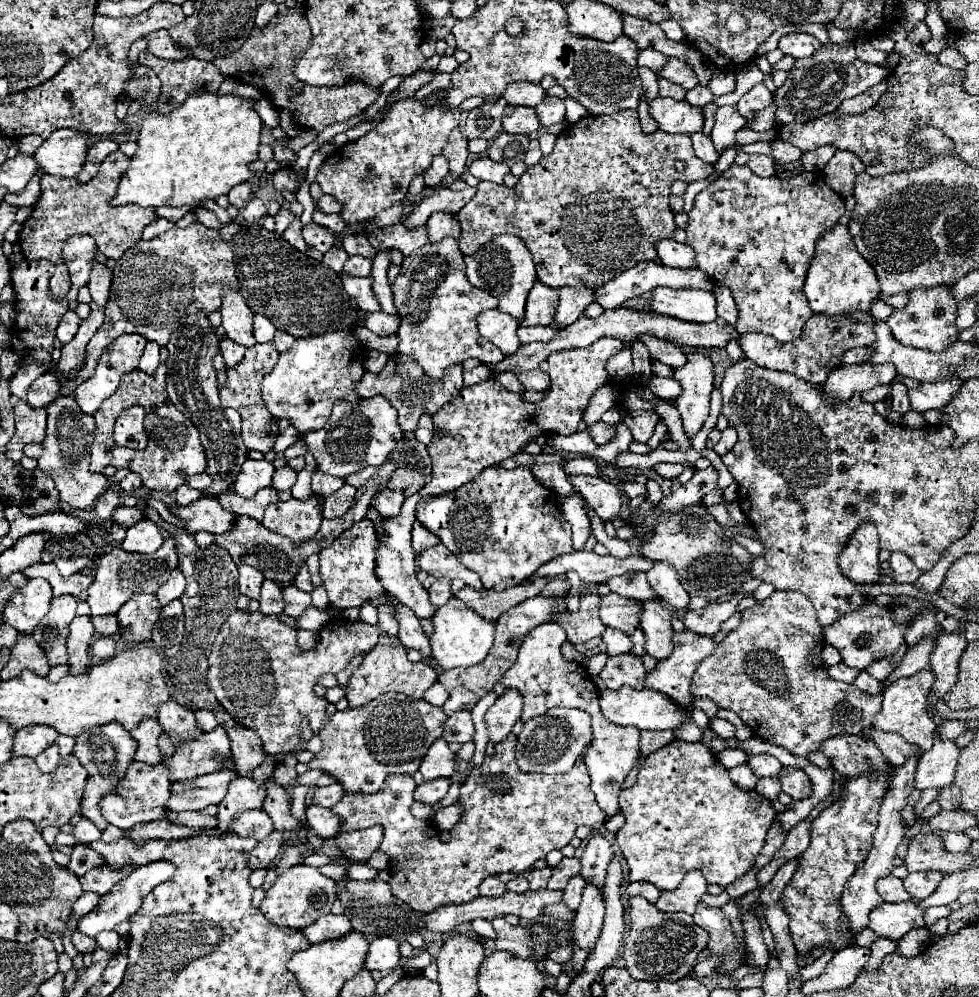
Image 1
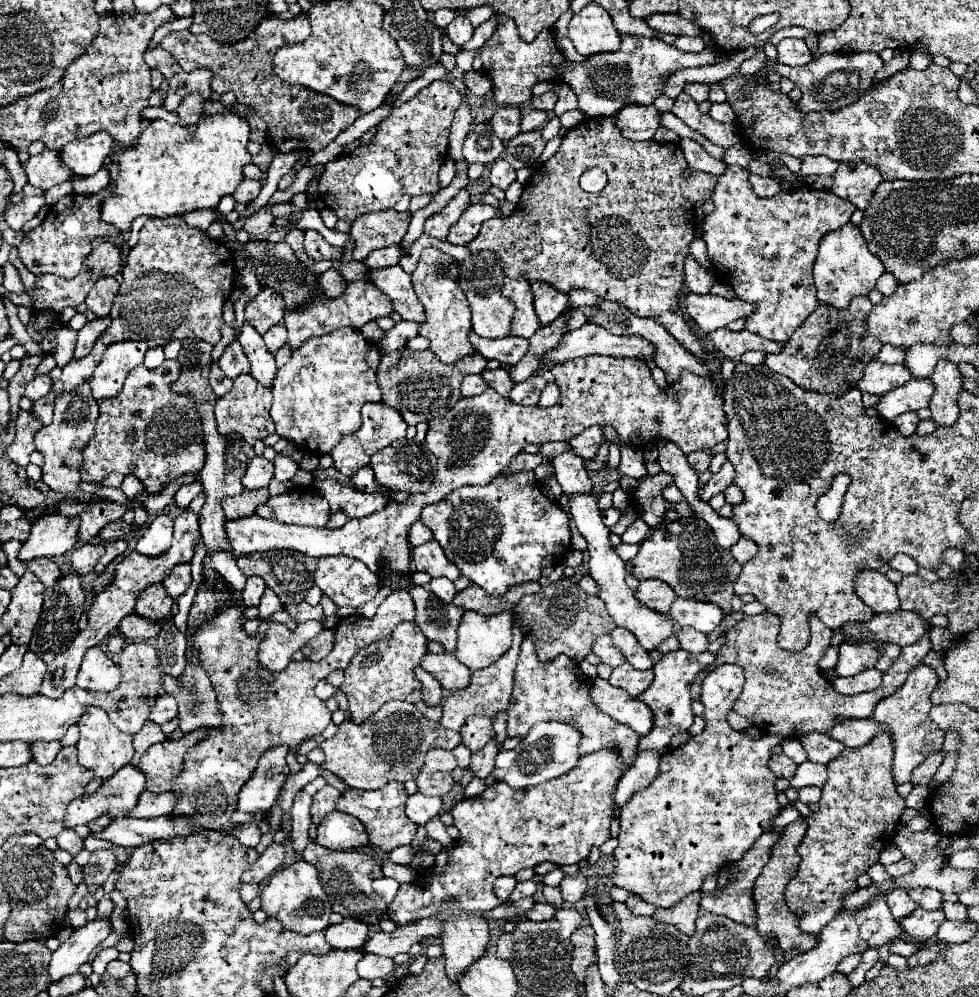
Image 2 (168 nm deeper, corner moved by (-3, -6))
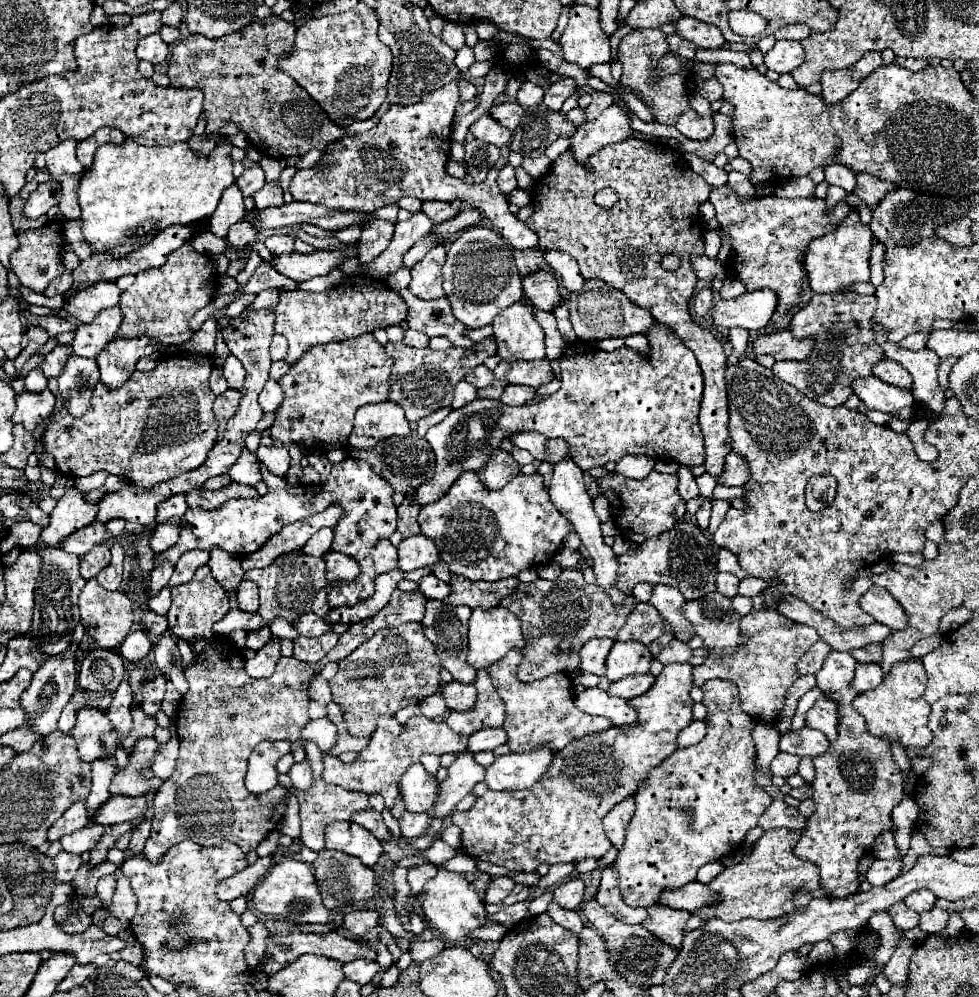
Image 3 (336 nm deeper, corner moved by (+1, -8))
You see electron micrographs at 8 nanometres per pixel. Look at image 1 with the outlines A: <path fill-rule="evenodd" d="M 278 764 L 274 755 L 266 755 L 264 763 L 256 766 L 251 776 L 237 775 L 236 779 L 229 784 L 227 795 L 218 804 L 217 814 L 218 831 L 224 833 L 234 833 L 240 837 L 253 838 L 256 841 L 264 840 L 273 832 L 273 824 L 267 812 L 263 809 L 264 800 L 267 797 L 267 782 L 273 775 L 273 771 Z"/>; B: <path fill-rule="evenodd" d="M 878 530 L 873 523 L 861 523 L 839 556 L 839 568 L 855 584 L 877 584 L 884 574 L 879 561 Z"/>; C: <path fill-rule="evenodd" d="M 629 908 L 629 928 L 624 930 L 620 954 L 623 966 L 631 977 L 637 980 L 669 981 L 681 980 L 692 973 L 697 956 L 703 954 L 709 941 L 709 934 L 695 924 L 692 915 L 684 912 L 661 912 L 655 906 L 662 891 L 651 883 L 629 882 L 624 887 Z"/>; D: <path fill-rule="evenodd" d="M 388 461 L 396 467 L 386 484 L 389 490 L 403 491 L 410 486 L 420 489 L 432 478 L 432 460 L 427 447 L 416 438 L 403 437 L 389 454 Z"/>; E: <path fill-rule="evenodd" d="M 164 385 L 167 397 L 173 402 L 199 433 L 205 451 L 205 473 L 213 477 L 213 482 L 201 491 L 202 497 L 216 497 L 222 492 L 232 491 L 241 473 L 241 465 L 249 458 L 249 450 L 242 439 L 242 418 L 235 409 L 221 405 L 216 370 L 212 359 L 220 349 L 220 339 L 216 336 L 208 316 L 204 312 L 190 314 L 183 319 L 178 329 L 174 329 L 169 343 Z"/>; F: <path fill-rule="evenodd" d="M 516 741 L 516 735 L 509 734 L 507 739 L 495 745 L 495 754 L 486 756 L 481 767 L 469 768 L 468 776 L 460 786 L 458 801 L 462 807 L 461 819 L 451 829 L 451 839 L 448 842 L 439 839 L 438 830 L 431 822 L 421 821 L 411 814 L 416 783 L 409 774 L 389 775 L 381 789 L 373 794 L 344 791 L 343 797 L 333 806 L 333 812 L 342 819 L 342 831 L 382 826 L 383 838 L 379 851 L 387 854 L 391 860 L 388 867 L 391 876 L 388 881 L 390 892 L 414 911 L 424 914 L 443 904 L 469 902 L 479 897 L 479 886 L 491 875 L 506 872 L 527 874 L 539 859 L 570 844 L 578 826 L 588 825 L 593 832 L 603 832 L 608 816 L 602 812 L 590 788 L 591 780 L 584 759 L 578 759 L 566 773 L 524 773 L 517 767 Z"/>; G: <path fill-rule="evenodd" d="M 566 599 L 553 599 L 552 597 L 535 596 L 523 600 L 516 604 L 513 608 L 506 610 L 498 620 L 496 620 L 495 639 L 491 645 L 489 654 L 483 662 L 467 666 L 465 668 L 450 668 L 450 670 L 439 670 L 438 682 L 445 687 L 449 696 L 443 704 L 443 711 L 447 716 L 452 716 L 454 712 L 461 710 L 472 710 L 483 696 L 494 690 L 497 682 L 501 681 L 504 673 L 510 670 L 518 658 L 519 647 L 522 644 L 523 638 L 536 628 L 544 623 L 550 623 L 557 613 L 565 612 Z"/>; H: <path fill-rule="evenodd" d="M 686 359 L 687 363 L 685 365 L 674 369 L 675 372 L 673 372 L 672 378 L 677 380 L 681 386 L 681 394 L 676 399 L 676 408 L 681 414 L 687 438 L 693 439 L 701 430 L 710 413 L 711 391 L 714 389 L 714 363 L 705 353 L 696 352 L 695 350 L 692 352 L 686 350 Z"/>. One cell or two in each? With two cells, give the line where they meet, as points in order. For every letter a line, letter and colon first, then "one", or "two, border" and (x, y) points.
A: two, border (261, 809), (251, 808), (239, 811), (228, 827), (229, 832)
B: one
C: two, border (627, 897), (630, 895), (640, 895), (654, 903)
D: one
E: one
F: one
G: one
H: one

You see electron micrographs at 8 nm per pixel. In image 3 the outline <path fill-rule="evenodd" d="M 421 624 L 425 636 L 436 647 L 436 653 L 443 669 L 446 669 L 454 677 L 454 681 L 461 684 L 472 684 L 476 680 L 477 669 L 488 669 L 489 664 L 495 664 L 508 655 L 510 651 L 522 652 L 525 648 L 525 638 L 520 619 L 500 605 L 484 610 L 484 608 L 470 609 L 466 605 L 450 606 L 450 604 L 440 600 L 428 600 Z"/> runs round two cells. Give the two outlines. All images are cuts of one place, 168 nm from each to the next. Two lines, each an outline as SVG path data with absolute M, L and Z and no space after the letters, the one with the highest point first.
M428 600L425 616L421 622L423 632L428 640L436 647L436 653L442 663L443 669L446 669L454 681L461 684L472 684L476 680L477 669L472 667L467 660L469 647L468 622L472 609L466 605L450 606L440 600Z
M498 605L494 608L489 608L489 610L484 610L484 608L473 608L468 626L469 647L467 660L468 663L476 669L488 669L489 664L495 664L495 662L498 662L498 660L508 655L510 651L515 650L522 652L523 648L525 648L525 638L520 619L503 606Z

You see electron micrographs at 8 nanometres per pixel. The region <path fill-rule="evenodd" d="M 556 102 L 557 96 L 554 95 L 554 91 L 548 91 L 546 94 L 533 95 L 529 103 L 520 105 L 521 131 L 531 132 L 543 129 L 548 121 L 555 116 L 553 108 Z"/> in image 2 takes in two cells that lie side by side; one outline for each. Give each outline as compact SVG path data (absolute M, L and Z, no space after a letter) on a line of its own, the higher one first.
M548 91L546 94L533 95L529 104L537 110L546 110L547 112L550 112L553 111L556 102L557 96L554 95L554 91Z
M524 103L519 108L522 115L521 131L523 132L543 129L548 121L555 116L553 111L537 110L529 103Z

